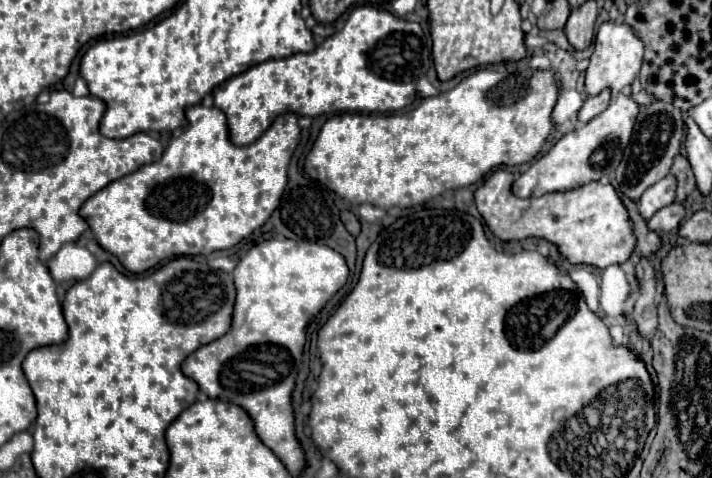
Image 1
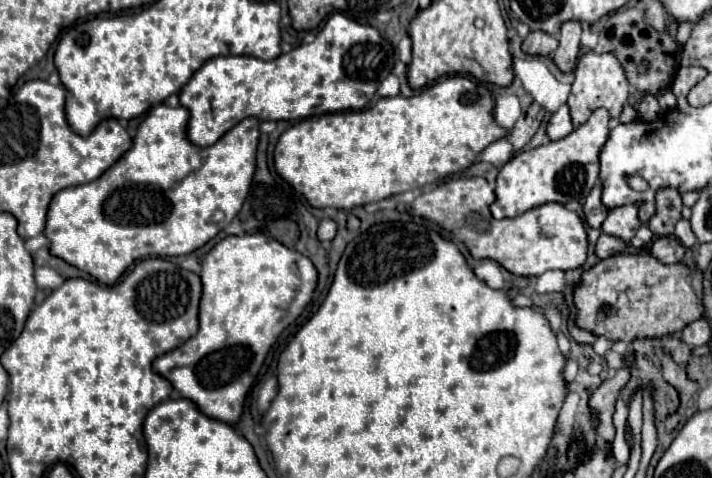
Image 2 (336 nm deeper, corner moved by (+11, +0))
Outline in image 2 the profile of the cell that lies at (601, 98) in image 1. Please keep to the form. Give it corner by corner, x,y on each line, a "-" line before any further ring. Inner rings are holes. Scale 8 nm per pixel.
568,104
560,106
556,114
552,114
550,122
548,122
548,138
550,140
560,140
564,136
568,136
574,130
572,126
572,118
570,118
570,108

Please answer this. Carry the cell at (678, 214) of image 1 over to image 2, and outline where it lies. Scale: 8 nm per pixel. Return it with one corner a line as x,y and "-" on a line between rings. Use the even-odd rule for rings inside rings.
602,234
598,238
598,244
596,244
596,254
600,258
610,258
614,254
620,254
628,248
628,244
624,244
624,240
616,240
616,236
608,236
608,234

